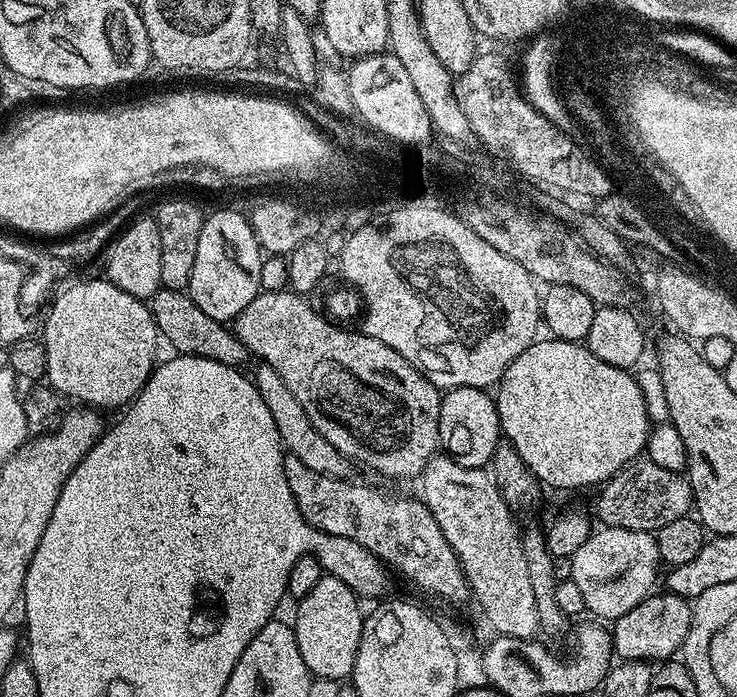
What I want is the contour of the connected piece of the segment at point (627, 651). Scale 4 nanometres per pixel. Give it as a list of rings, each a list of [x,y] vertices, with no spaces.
[[[660,591],[649,594],[634,606],[634,610],[626,610],[626,614],[619,616],[611,625],[612,647],[620,660],[664,662],[683,649],[692,621],[692,604],[670,591]]]

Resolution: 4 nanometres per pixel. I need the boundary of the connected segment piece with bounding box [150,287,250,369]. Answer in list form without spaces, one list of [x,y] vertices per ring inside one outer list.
[[[166,287],[154,293],[150,301],[152,317],[156,323],[157,333],[164,336],[176,347],[175,351],[182,356],[201,356],[214,362],[222,362],[231,368],[243,369],[244,359],[249,359],[248,348],[236,337],[231,327],[221,321],[210,318],[210,314],[202,314],[198,306],[183,291],[175,292]]]

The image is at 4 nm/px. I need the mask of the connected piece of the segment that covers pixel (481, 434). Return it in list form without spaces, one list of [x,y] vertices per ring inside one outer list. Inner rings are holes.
[[[450,388],[441,395],[438,418],[443,451],[464,467],[483,469],[491,465],[495,450],[502,443],[500,415],[495,399],[482,388]]]

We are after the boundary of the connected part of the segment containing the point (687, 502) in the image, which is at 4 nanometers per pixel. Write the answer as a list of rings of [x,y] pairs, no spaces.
[[[647,458],[627,464],[617,476],[605,480],[596,496],[596,516],[601,525],[639,532],[659,532],[662,526],[693,511],[692,488],[687,475],[654,466]]]

